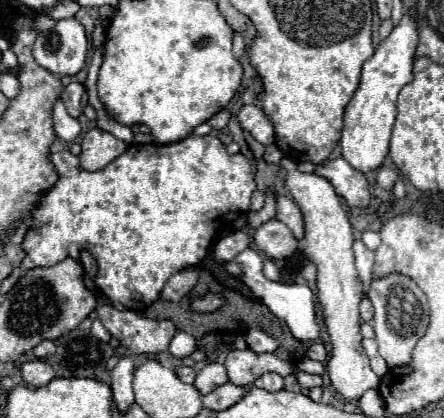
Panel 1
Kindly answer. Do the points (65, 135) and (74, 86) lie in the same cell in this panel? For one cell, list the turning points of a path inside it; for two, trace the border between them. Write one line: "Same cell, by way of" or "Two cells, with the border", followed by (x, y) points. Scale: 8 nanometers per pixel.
Two cells, with the border (60, 98), (64, 102), (65, 108), (68, 110), (68, 113), (72, 117), (77, 118)

